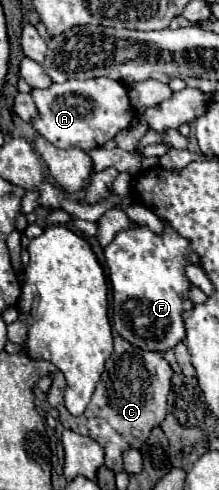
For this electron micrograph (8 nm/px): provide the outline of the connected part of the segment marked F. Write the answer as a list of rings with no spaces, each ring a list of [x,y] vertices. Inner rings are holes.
[[[166,225],[164,235],[154,235],[148,227],[120,231],[104,249],[112,283],[112,323],[114,329],[132,345],[146,351],[168,351],[184,341],[182,301],[188,297],[190,281],[184,275],[188,263],[198,263],[188,239]]]

